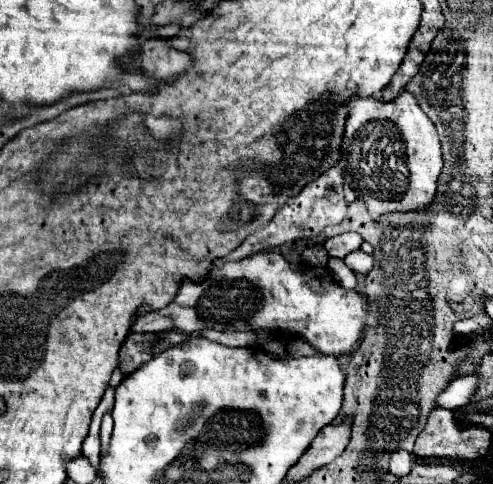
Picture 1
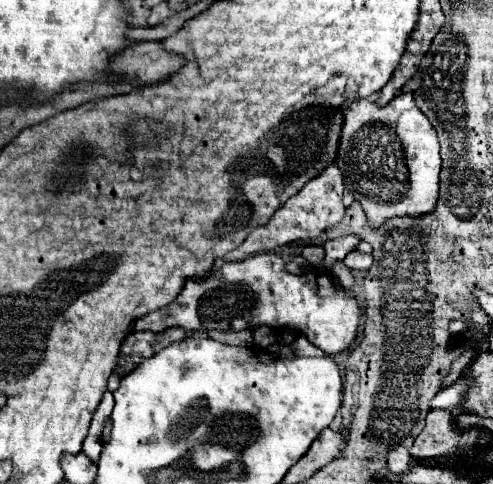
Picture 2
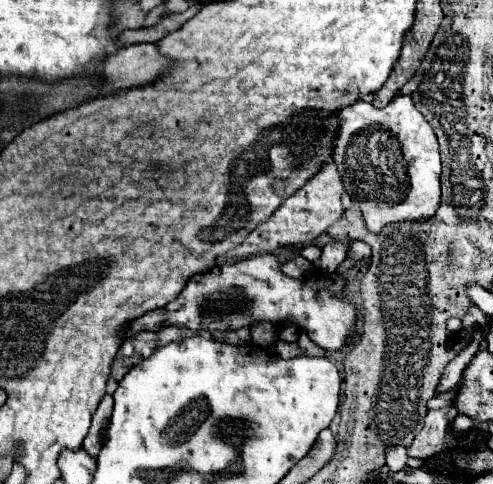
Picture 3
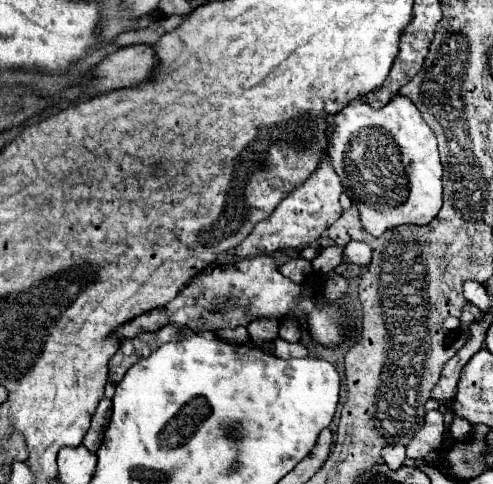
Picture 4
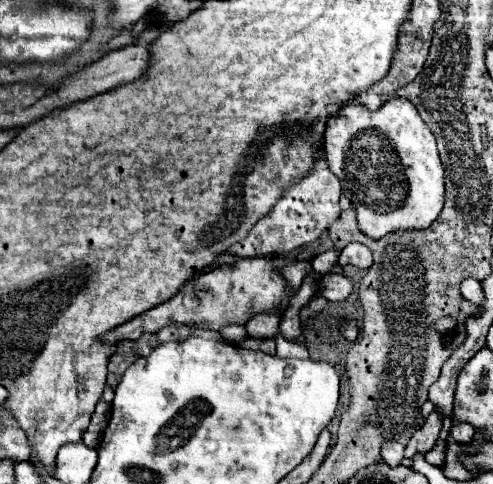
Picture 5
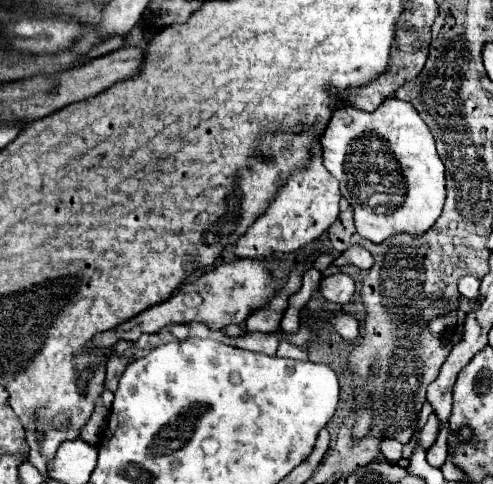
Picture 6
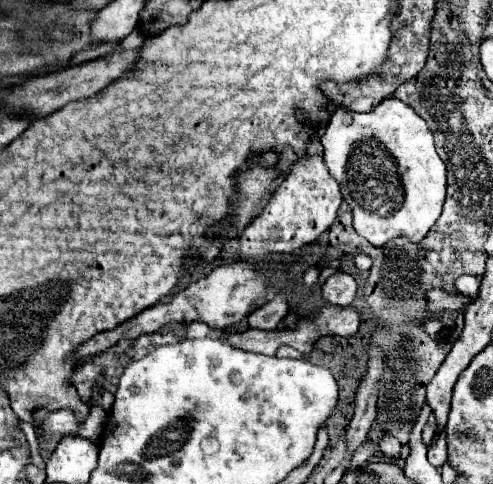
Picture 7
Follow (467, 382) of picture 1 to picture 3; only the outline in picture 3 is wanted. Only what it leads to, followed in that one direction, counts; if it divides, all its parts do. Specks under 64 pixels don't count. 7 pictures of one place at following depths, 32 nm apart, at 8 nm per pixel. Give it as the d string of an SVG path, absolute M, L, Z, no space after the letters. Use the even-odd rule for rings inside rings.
M448 392L448 394L444 394L444 396L434 396L434 398L430 398L430 400L428 400L428 410L432 410L432 408L440 408L440 410L450 408L450 404L456 400L456 394L458 394L458 392Z

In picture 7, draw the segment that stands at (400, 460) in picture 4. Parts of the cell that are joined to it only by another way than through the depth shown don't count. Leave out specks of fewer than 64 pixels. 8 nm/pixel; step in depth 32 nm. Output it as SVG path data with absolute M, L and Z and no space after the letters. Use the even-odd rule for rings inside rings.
M384 434L384 436L378 440L378 446L380 446L380 450L382 450L390 460L396 460L398 454L400 454L400 448L402 448L402 444L400 444L394 436L388 436L388 434Z

